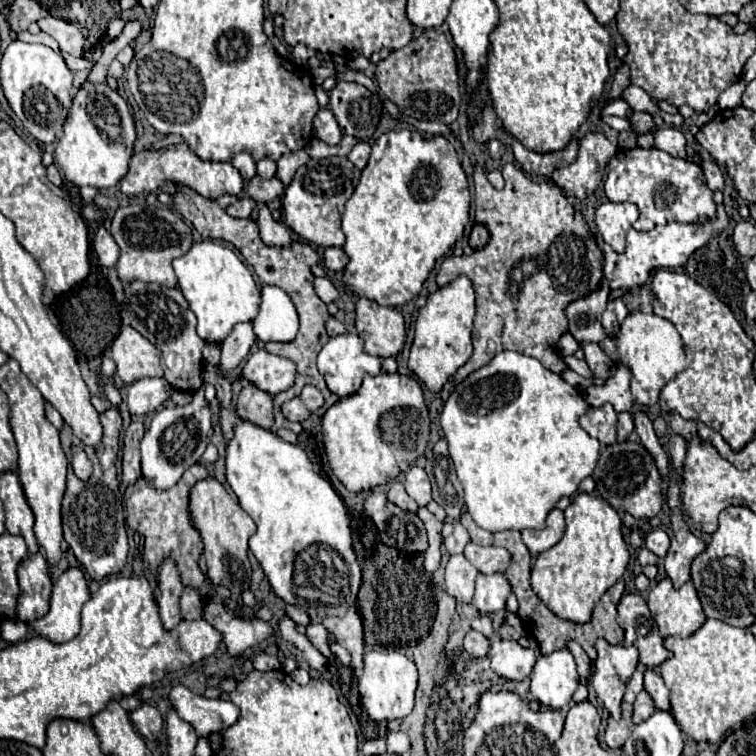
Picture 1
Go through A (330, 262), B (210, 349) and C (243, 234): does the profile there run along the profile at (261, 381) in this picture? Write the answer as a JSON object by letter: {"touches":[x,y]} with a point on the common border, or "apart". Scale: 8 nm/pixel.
{"A":"apart","B":"apart","C":{"touches":[281,356]}}

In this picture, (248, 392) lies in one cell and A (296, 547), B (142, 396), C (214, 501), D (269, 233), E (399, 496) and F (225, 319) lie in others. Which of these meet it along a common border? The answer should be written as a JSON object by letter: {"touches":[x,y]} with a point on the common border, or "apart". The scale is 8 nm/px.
{"A":{"touches":[256,424]},"B":"apart","C":"apart","D":"apart","E":"apart","F":"apart"}

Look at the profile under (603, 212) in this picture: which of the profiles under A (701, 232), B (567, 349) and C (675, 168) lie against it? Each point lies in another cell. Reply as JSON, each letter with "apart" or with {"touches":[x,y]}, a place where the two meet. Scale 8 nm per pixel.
{"A":{"touches":[625,245]},"B":"apart","C":{"touches":[629,202]}}

